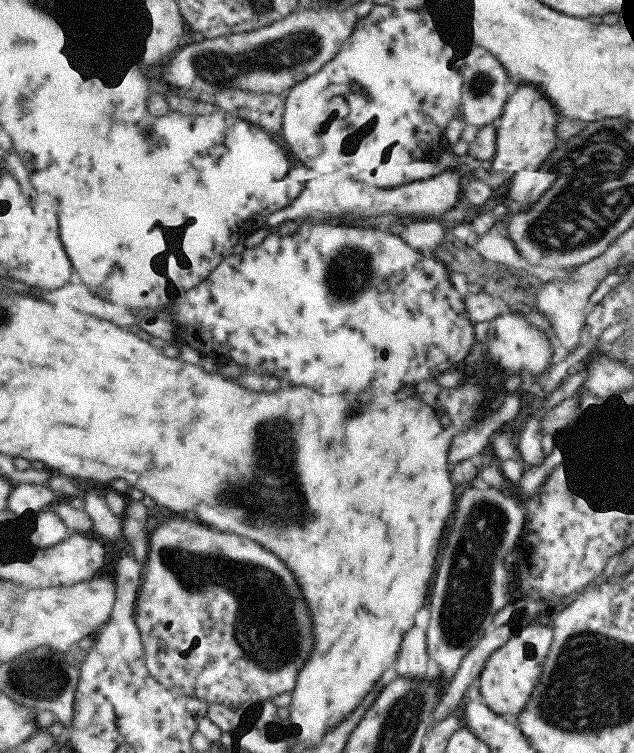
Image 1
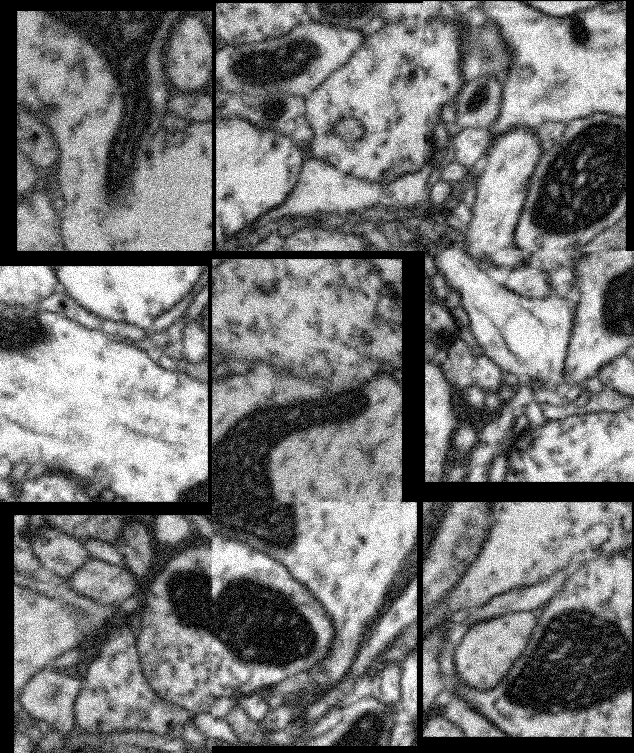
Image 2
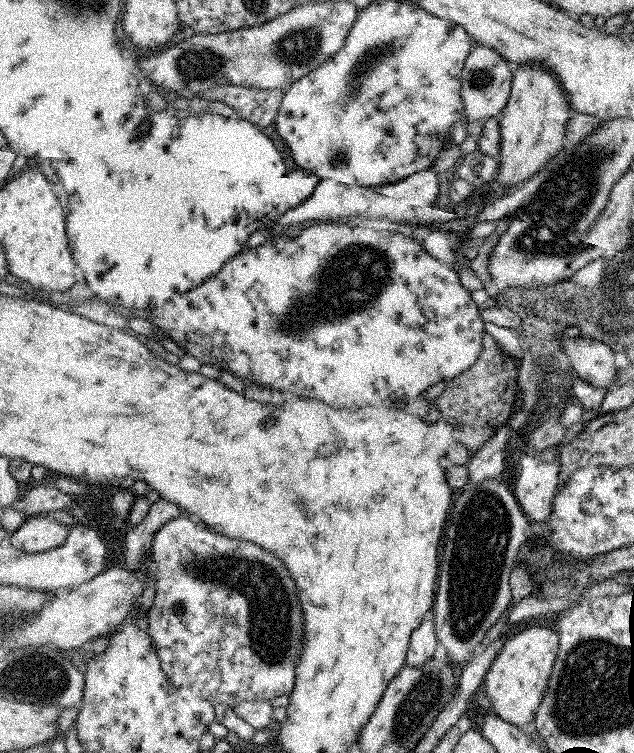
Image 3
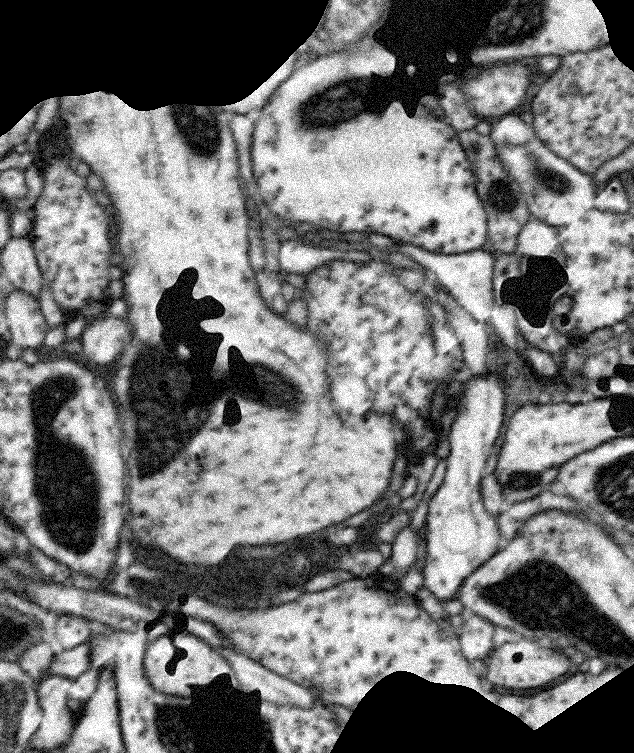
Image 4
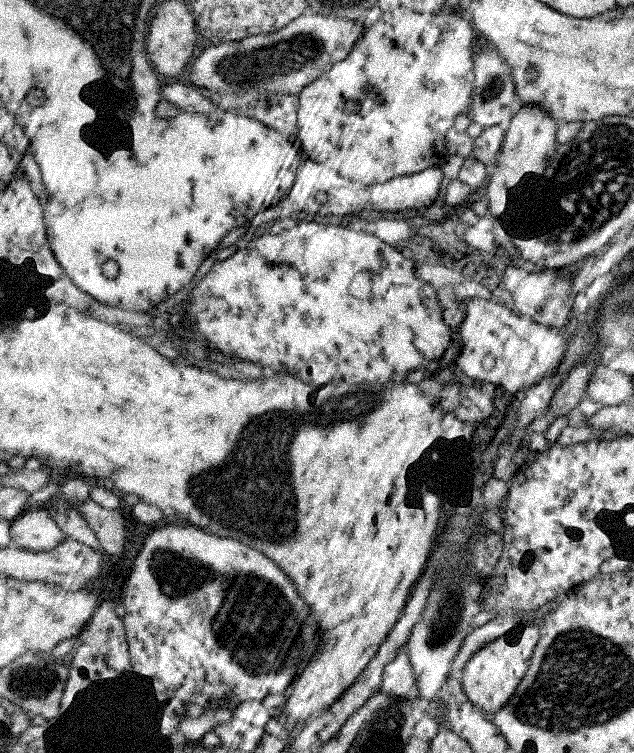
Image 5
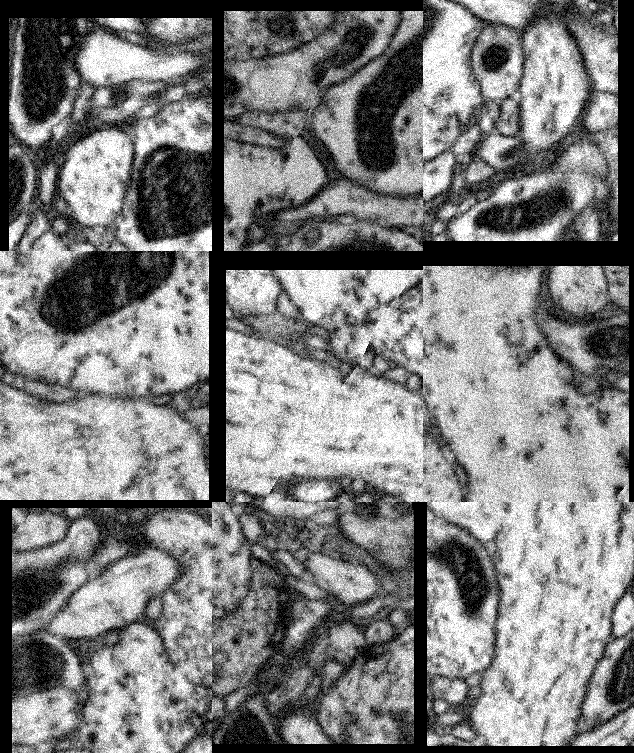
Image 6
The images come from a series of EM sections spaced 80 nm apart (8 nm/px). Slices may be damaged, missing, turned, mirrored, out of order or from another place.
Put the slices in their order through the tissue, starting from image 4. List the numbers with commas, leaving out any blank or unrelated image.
4, 2, 5, 1, 3, 6

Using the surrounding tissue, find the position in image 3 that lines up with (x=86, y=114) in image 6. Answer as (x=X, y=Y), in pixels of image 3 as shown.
(x=513, y=611)

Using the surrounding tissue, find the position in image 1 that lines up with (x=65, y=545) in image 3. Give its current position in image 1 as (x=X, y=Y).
(x=60, y=543)

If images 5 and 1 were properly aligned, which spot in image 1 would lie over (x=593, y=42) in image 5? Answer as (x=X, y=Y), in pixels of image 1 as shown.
(x=580, y=42)

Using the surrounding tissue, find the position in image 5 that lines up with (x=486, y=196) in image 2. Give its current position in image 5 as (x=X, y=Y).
(x=494, y=196)

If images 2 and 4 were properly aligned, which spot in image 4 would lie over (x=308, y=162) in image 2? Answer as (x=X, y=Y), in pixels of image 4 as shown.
(x=479, y=256)

